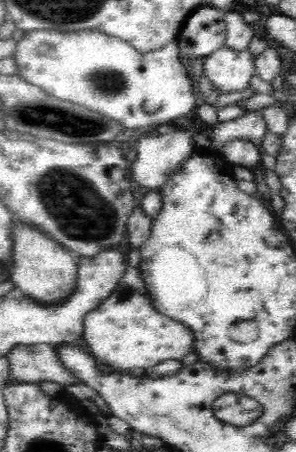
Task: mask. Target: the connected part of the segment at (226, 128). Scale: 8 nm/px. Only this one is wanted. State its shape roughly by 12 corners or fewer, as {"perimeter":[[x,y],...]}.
{"perimeter":[[261,111],[210,128],[215,154],[233,140],[263,143],[267,125]]}

